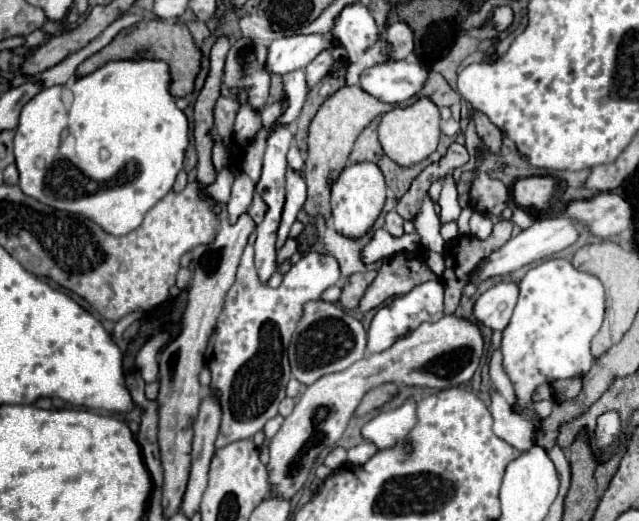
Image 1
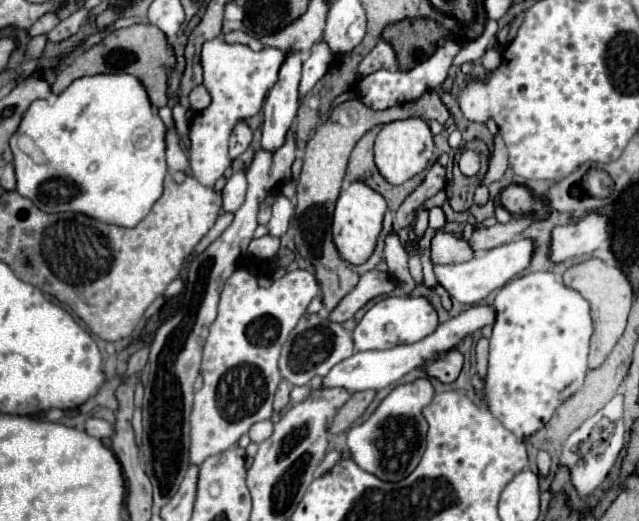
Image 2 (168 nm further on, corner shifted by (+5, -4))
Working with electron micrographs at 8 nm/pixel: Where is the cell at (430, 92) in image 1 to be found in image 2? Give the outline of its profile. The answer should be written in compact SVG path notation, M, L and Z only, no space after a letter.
M435 90L425 92L419 100L407 102L403 106L393 106L387 110L373 110L373 108L367 108L359 100L347 100L333 108L331 116L317 128L317 132L307 142L303 170L297 180L297 208L295 208L295 222L293 222L295 246L303 258L309 258L315 264L315 268L317 268L315 276L323 288L323 304L329 312L341 302L341 298L345 298L345 294L349 294L349 290L353 290L353 286L357 286L357 282L361 278L339 256L339 252L331 240L333 208L335 208L335 200L341 192L341 182L345 176L349 154L351 154L353 146L357 144L357 140L373 126L387 124L393 120L411 118L411 116L417 116L423 120L439 120L441 124L445 124L445 120L449 118L449 110L445 108L445 104L441 102L441 98Z

